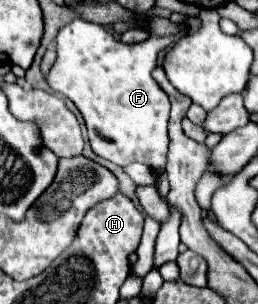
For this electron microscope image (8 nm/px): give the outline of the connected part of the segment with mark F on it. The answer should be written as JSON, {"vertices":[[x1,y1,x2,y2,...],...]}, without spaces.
{"vertices":[[74,18,58,30,56,62,46,80,54,92,64,94,76,104,84,116,90,146,98,156,118,166,140,162,160,170,166,164,170,100,152,80,152,70,156,68,158,52,184,36,182,33,177,38,148,38,138,44,126,44,116,40,104,26,82,18]]}

